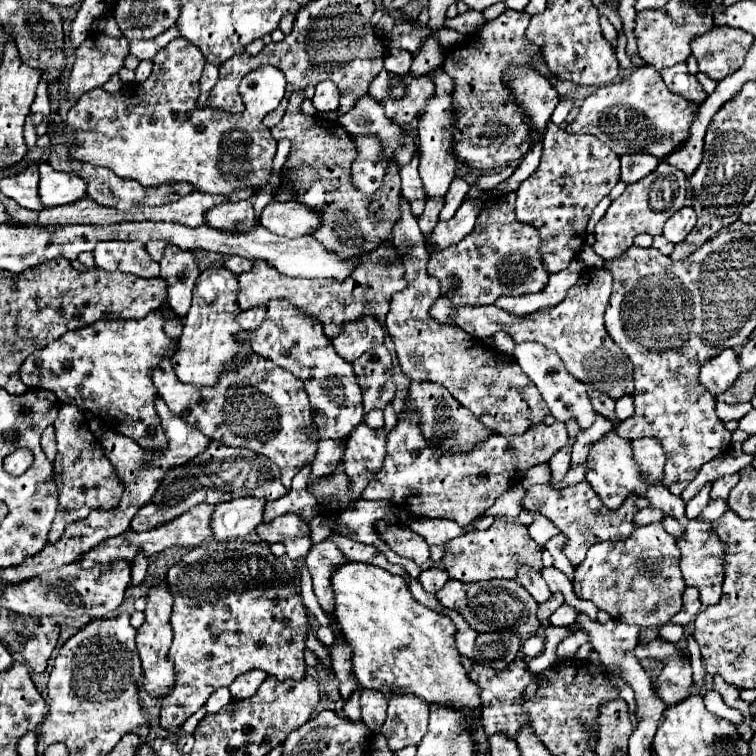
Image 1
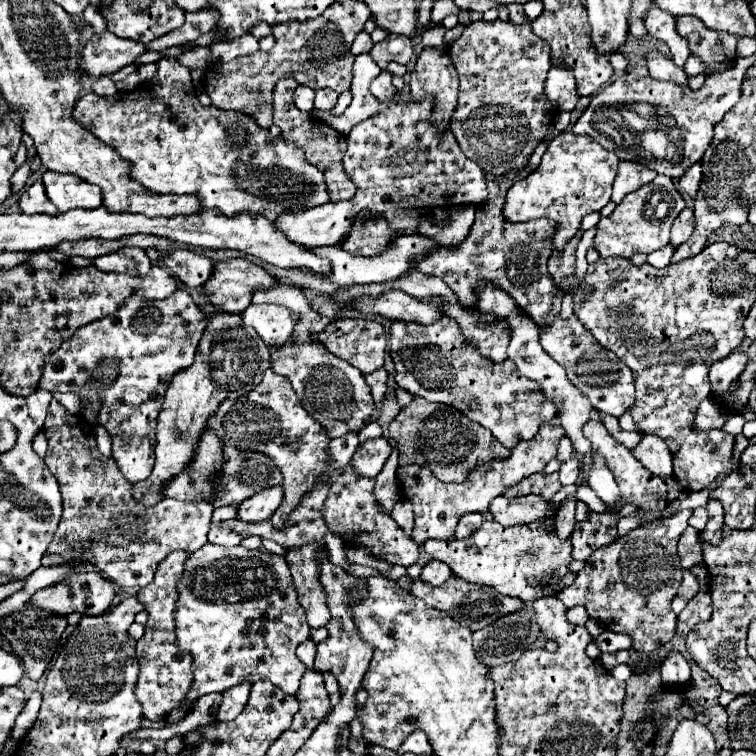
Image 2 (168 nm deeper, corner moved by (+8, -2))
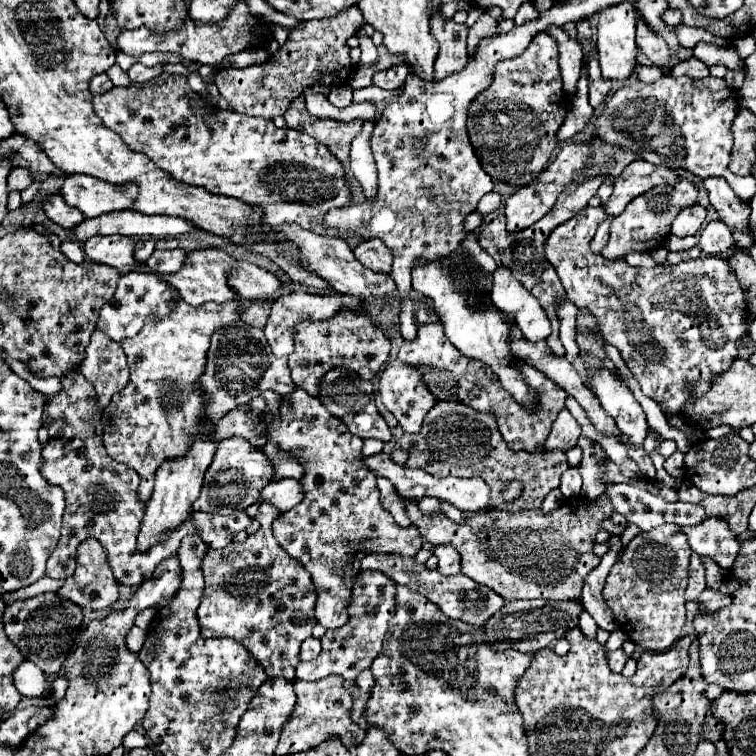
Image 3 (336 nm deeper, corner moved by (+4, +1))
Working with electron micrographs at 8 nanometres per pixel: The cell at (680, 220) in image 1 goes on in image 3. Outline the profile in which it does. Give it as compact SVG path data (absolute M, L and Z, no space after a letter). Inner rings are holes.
M692 205L684 211L680 211L672 223L672 235L676 237L686 237L686 235L696 235L702 221L706 217L706 209L702 205Z

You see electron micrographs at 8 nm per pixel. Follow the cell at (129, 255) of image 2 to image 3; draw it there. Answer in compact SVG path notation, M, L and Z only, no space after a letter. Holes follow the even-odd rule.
M138 239L136 241L136 249L134 249L134 257L136 257L136 261L138 263L146 263L146 259L152 255L152 251L154 251L154 239Z

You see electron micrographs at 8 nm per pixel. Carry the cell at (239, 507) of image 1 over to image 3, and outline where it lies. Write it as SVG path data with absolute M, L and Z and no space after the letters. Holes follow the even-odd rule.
M280 479L280 481L270 481L260 495L260 503L270 503L276 509L288 511L294 505L298 505L298 501L304 497L302 487L296 479Z

